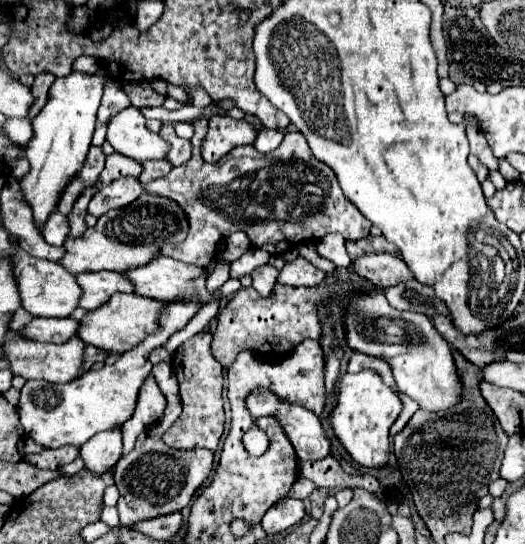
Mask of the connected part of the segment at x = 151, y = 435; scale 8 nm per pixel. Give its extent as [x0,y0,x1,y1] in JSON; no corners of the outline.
[114,364,212,528]

